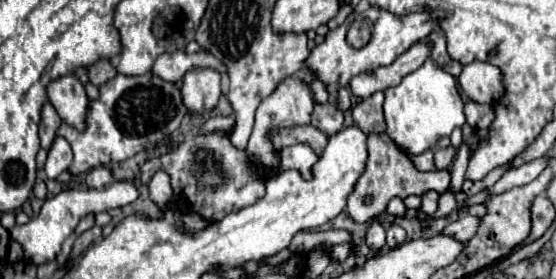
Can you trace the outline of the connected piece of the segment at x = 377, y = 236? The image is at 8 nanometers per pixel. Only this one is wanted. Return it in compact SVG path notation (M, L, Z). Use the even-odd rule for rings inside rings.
M374 219L368 227L368 233L366 233L366 245L372 249L372 251L380 251L384 245L386 245L386 231L384 227Z

